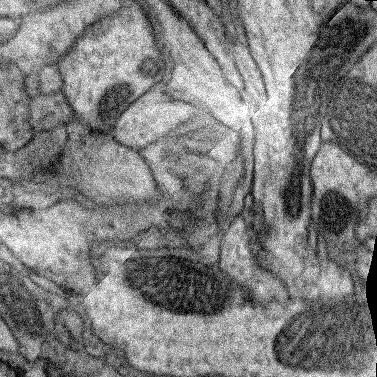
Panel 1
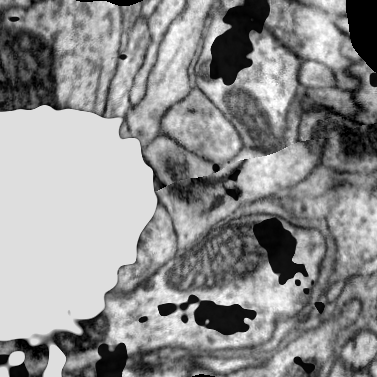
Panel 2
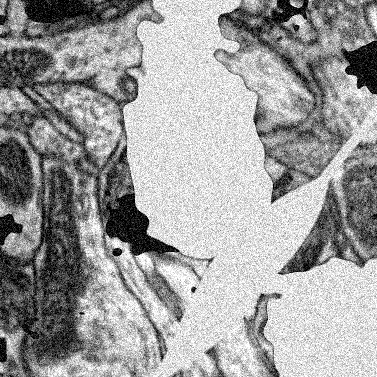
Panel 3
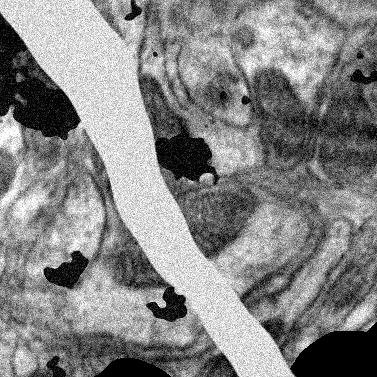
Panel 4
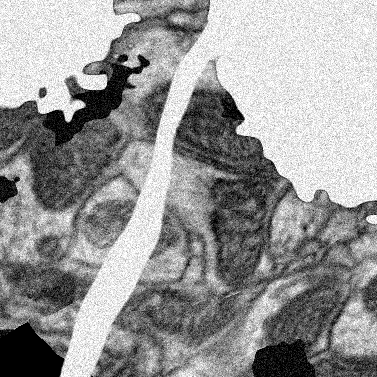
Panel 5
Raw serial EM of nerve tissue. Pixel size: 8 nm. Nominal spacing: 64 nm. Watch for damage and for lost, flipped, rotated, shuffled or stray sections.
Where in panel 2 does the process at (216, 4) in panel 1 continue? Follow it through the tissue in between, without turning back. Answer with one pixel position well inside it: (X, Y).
(149, 7)

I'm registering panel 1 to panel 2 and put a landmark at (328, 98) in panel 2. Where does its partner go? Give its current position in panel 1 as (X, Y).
(38, 109)

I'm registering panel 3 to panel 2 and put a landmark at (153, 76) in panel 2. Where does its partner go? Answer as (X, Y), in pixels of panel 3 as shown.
(166, 283)

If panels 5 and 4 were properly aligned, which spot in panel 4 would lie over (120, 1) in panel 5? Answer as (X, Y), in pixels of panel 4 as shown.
(342, 255)

